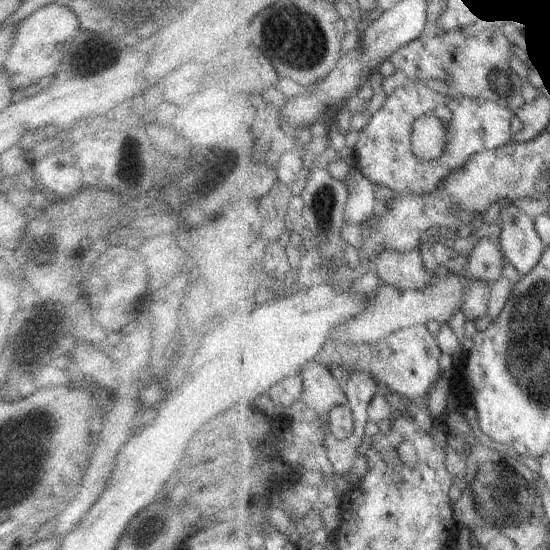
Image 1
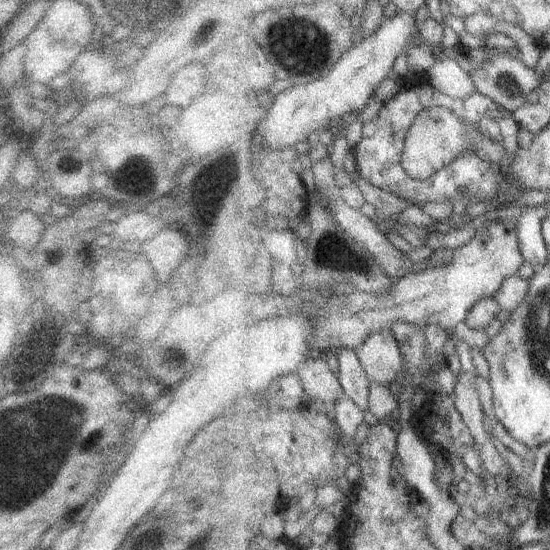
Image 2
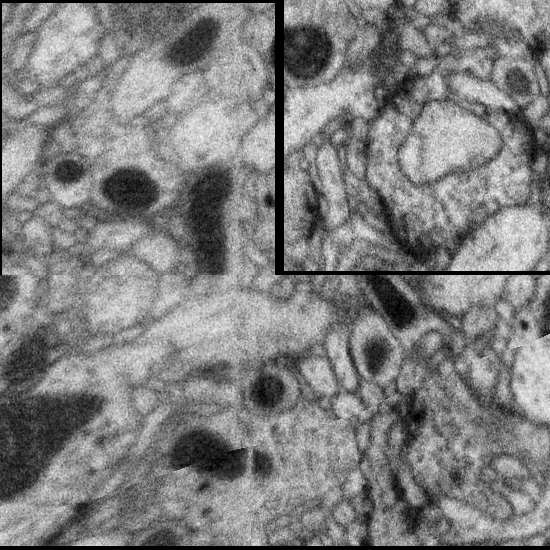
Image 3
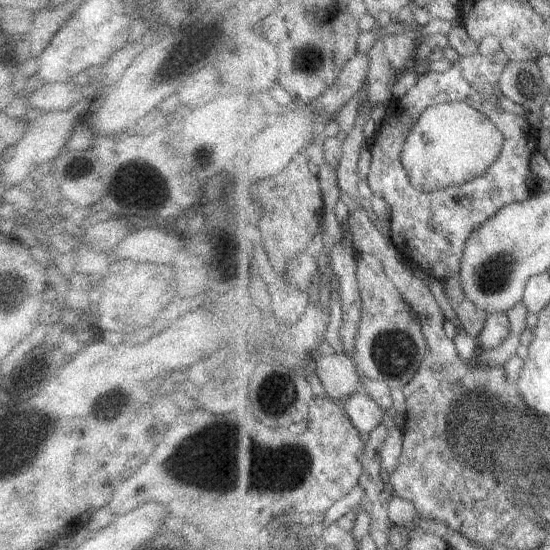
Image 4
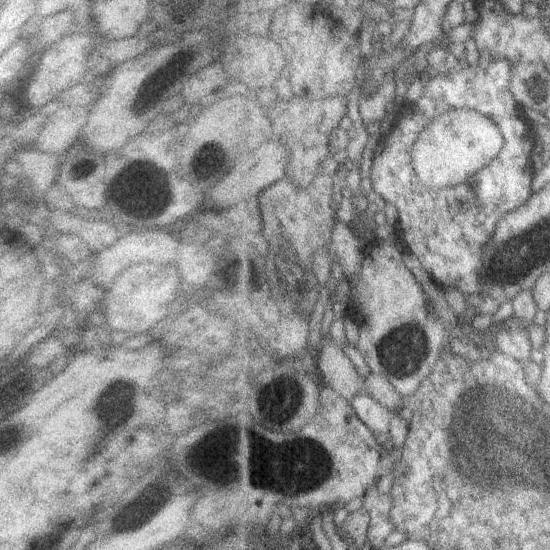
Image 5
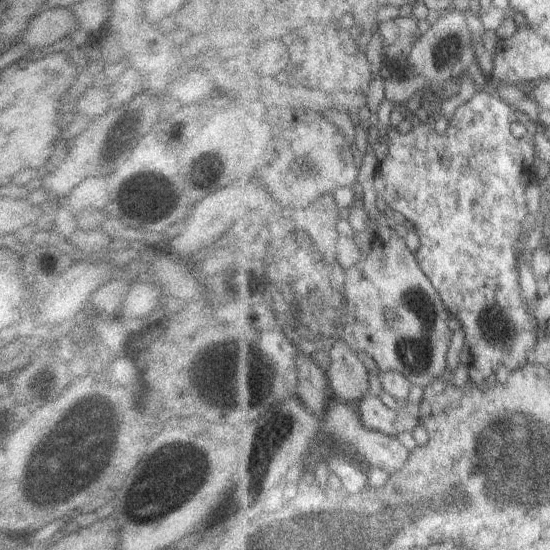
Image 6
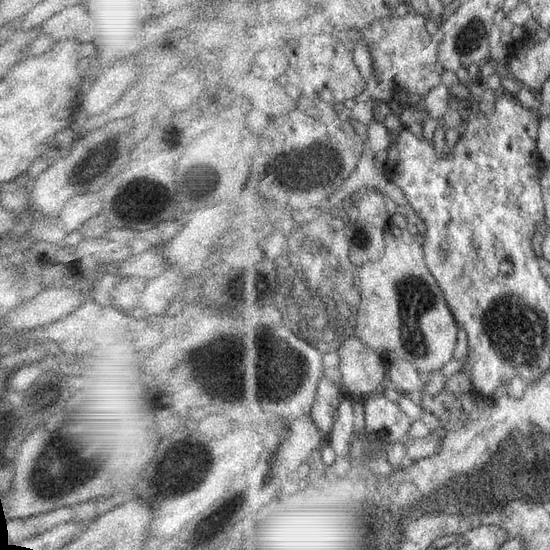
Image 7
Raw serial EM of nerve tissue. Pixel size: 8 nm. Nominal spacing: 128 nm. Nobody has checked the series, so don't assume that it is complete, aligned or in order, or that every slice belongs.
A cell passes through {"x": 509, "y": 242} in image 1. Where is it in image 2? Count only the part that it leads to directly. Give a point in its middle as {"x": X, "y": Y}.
{"x": 529, "y": 225}

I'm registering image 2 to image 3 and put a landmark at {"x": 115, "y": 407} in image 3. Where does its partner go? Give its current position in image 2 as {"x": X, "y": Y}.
{"x": 122, "y": 408}

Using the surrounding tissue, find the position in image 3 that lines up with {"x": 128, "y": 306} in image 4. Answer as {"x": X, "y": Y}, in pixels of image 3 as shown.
{"x": 121, "y": 305}

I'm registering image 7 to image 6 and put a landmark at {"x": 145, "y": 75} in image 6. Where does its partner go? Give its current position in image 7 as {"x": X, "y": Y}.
{"x": 139, "y": 79}

